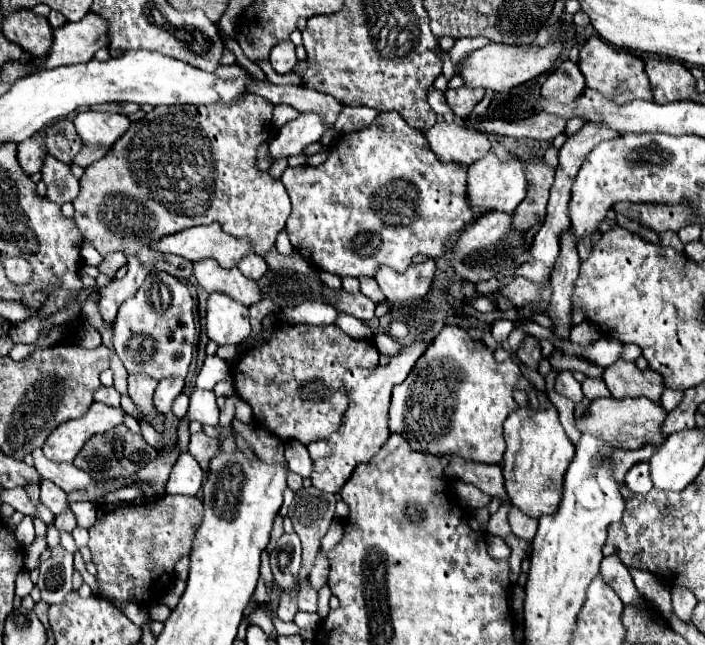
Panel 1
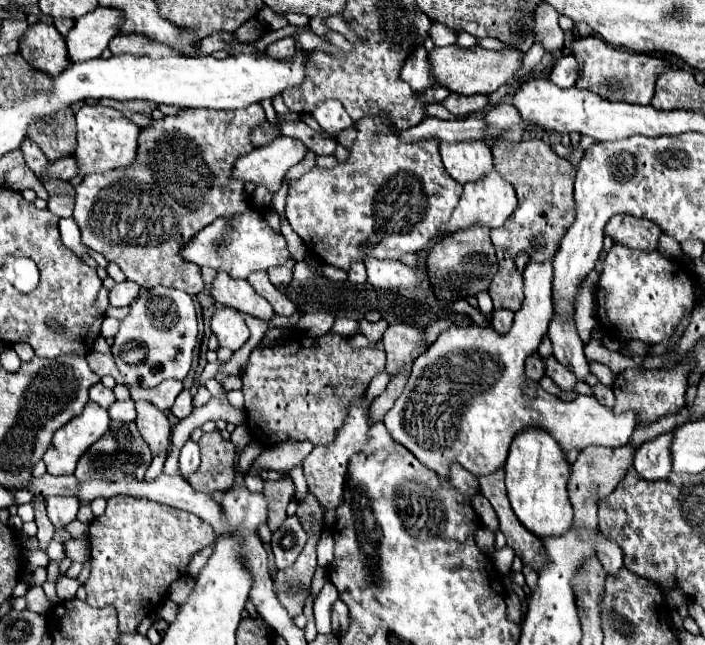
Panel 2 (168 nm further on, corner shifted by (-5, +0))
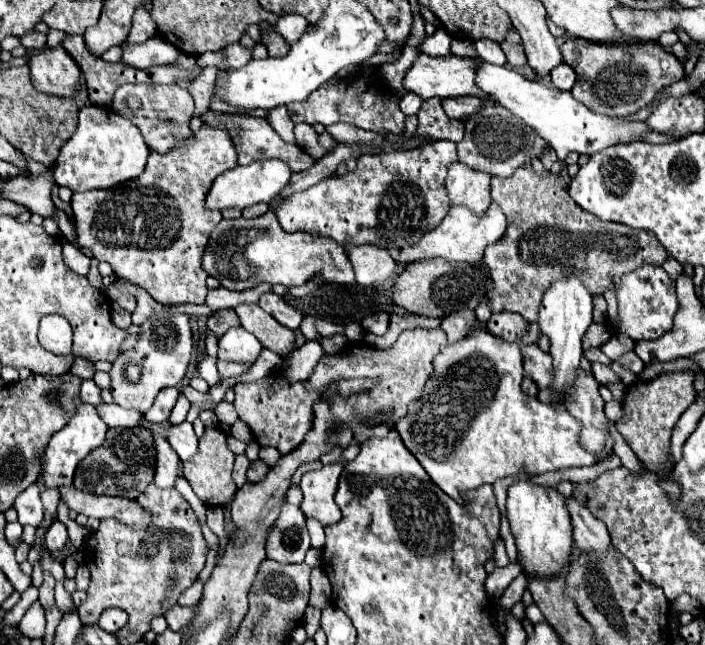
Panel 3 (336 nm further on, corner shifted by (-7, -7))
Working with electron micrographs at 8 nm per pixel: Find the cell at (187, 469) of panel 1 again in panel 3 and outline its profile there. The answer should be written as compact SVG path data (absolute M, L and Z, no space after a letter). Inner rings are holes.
M182 422L178 426L172 426L166 432L166 438L168 438L168 442L172 444L174 452L180 456L182 462L190 460L198 452L198 438L196 438L190 422Z

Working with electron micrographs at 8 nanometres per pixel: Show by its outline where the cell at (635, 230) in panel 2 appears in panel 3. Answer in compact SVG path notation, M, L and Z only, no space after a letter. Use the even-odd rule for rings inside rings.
M530 162L508 178L494 176L492 200L508 214L506 234L484 252L484 262L494 280L494 294L490 292L488 296L492 312L516 312L526 320L536 320L544 290L566 274L566 262L570 272L586 272L584 284L590 294L602 294L610 282L618 282L622 274L628 274L642 264L662 266L668 256L652 232L598 220L570 198L568 184L560 174L548 170L546 176L540 176Z

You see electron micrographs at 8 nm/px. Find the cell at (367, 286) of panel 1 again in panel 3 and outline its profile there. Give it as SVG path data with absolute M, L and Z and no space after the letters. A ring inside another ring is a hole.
M272 210L252 220L222 220L210 234L202 256L202 268L208 276L218 278L228 290L248 290L260 282L300 286L314 276L336 284L356 284L352 264L342 246L306 232L284 232Z

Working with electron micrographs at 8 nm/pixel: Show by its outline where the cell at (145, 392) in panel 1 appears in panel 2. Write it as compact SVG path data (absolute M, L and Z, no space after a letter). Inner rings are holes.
M138 401L136 411L138 411L136 417L138 431L146 439L152 455L156 457L160 453L166 453L170 449L170 429L172 429L166 415L156 407L152 407L152 403L148 401Z

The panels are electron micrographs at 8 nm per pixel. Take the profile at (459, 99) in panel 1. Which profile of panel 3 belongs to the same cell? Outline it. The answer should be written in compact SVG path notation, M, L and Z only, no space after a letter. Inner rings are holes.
M448 98L442 100L442 108L448 114L448 118L456 118L456 120L464 120L470 114L476 114L482 106L480 98Z

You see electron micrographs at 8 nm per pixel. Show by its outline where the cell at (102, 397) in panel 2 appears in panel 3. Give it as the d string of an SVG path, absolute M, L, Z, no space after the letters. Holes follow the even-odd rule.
M84 380L82 382L82 390L80 390L80 398L82 402L90 402L94 406L102 404L102 396L100 396L100 388L94 384L94 380Z

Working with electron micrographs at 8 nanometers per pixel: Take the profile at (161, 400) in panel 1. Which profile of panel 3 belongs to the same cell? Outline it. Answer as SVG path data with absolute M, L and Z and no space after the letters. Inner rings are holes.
M164 388L164 390L160 390L160 394L156 396L152 408L144 414L144 418L148 422L154 422L154 424L166 422L170 412L172 412L172 408L174 408L174 404L176 404L176 400L178 400L178 396L180 396L178 388Z

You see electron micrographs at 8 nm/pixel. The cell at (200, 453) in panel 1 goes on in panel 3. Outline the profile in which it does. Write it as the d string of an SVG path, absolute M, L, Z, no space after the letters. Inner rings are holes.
M206 428L204 436L200 438L200 448L196 458L192 458L192 462L184 462L184 478L190 482L196 496L206 506L226 506L238 490L232 480L232 466L234 466L234 454L226 446L226 434L220 428Z

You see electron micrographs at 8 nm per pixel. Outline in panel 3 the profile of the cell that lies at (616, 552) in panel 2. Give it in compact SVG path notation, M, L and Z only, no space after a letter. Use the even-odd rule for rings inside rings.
M568 498L566 502L568 502L570 516L572 516L574 542L584 552L606 554L610 550L612 542L610 542L610 534L608 534L604 522L594 518L586 506L576 506L576 502L572 502L572 498Z

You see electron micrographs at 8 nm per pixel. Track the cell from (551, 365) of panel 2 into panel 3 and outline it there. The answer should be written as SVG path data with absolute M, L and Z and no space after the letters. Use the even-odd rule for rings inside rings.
M538 346L524 348L524 376L532 376L540 388L548 388L554 380L552 356L542 352Z

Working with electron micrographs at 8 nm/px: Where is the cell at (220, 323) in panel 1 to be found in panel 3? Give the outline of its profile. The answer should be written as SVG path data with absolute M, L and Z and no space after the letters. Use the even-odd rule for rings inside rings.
M242 326L230 328L218 340L218 358L228 362L254 362L262 352L262 344L254 334L248 334Z

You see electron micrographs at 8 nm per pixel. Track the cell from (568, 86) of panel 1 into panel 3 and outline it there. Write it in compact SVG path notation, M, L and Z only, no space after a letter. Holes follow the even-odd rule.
M568 64L556 66L556 68L550 72L550 76L552 76L552 84L554 84L556 88L560 88L560 90L572 90L572 86L574 86L574 82L576 82L576 74L574 74L574 70L572 70Z

